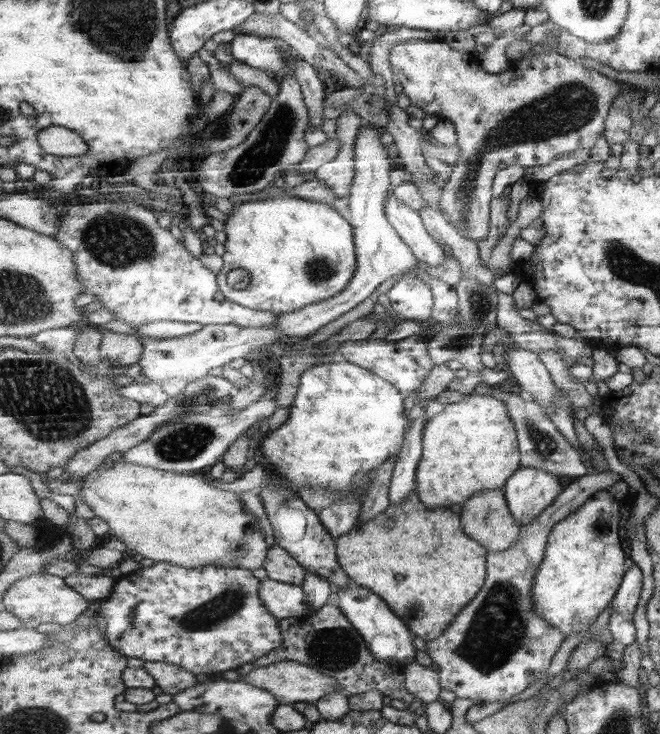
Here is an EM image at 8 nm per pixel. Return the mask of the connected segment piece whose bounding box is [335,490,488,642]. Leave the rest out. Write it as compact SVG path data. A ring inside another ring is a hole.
M415 490L409 493L407 499L393 503L390 507L379 516L371 519L365 523L359 524L355 529L346 535L335 538L337 544L337 556L339 564L343 566L343 570L347 572L348 576L355 582L373 590L375 593L379 593L379 596L383 597L383 600L387 601L387 604L398 614L399 617L405 621L412 632L421 637L423 640L430 641L438 639L451 623L454 623L455 618L467 607L467 604L479 594L487 580L487 555L488 550L479 541L476 541L473 537L470 537L462 526L461 515L453 512L448 507L435 507L435 509L427 508L427 505L421 501L421 497Z

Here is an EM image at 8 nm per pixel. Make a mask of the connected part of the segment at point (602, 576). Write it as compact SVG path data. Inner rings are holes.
M599 492L583 504L578 511L571 513L565 520L556 524L551 531L545 558L539 565L539 571L537 571L535 583L533 583L532 610L548 624L561 630L561 633L565 634L565 638L573 636L581 630L589 630L597 622L599 614L605 608L609 608L609 604L615 600L615 596L619 592L628 571L625 565L627 552L625 552L625 548L621 544L621 536L619 536L619 531L624 525L621 522L622 517L623 503L609 497L606 493Z

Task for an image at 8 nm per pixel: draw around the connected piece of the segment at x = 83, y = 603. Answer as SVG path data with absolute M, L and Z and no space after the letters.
M43 572L15 582L5 593L2 602L5 611L15 614L25 627L32 629L45 623L60 624L63 627L75 623L91 606L89 599L67 584L65 578Z

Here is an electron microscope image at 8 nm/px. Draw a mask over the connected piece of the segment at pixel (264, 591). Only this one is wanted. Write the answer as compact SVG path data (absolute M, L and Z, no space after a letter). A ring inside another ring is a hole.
M266 577L262 579L259 595L265 607L279 620L313 616L308 615L309 601L303 585L293 585Z

